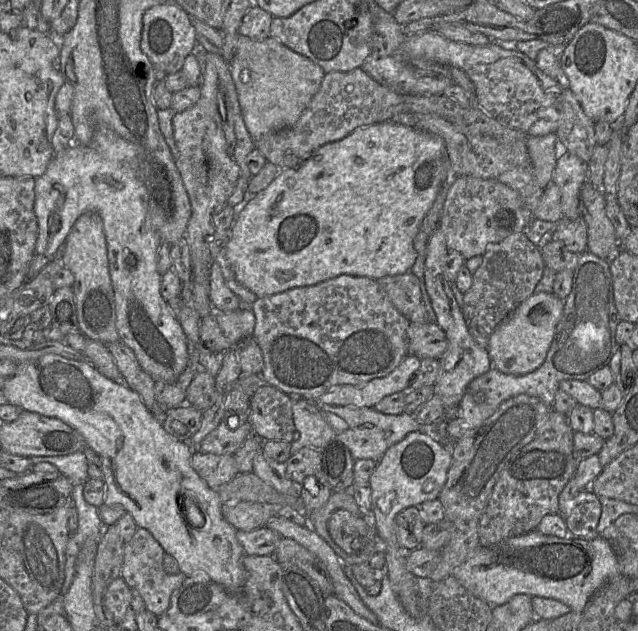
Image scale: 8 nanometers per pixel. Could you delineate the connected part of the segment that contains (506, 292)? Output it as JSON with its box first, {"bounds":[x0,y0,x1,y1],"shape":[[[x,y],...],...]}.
{"bounds":[461,232,545,334],"shape":[[[523,232],[514,233],[498,243],[489,244],[482,262],[473,273],[472,285],[463,295],[461,311],[470,326],[478,326],[485,334],[492,334],[497,326],[522,302],[534,293],[545,264],[540,248]]]}

